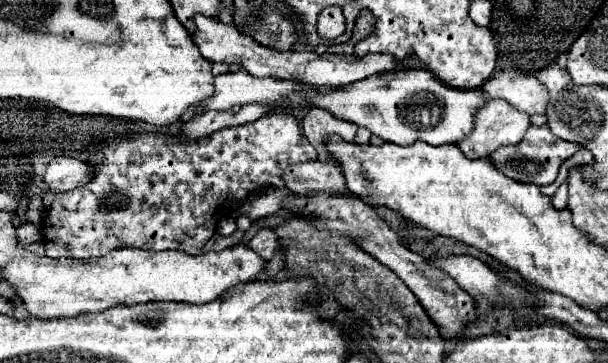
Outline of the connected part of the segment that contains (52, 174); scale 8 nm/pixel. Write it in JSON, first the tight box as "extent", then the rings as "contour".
{"extent":[44,157,92,193],"contour":[[[56,157],[48,165],[44,181],[50,193],[60,193],[60,191],[70,191],[78,185],[88,185],[90,175],[92,169],[88,169],[86,161],[72,159],[72,157]]]}

